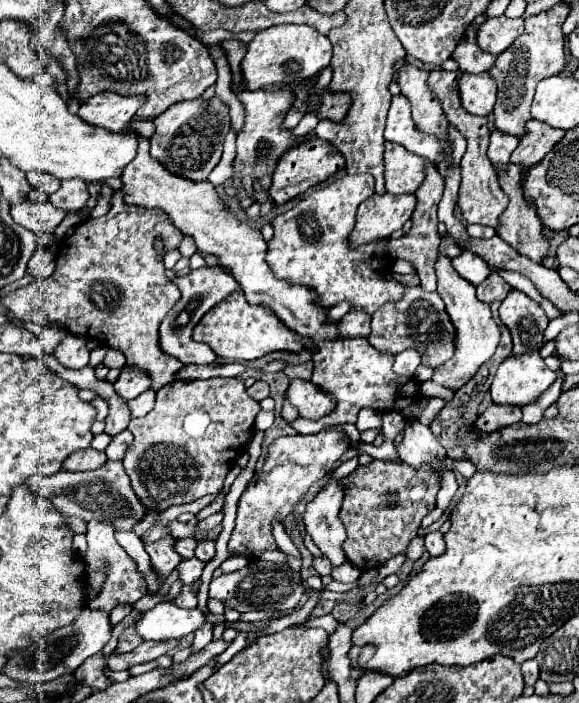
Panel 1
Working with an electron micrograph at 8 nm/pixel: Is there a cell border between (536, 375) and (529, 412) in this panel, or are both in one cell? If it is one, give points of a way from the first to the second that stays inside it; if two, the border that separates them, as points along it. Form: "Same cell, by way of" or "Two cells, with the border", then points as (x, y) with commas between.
Two cells, with the border (521, 408), (535, 401), (552, 385), (554, 379), (556, 379), (556, 372)

